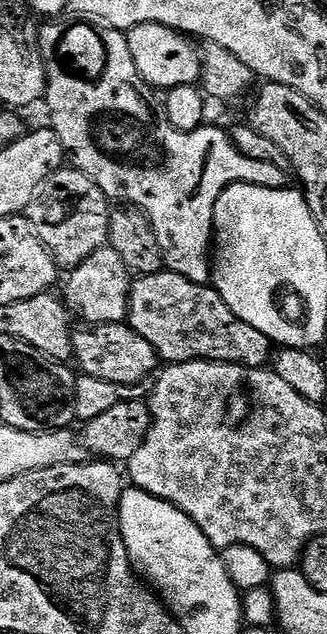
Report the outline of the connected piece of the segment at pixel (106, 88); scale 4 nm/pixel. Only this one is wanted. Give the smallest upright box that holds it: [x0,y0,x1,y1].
[37,19,287,284]

